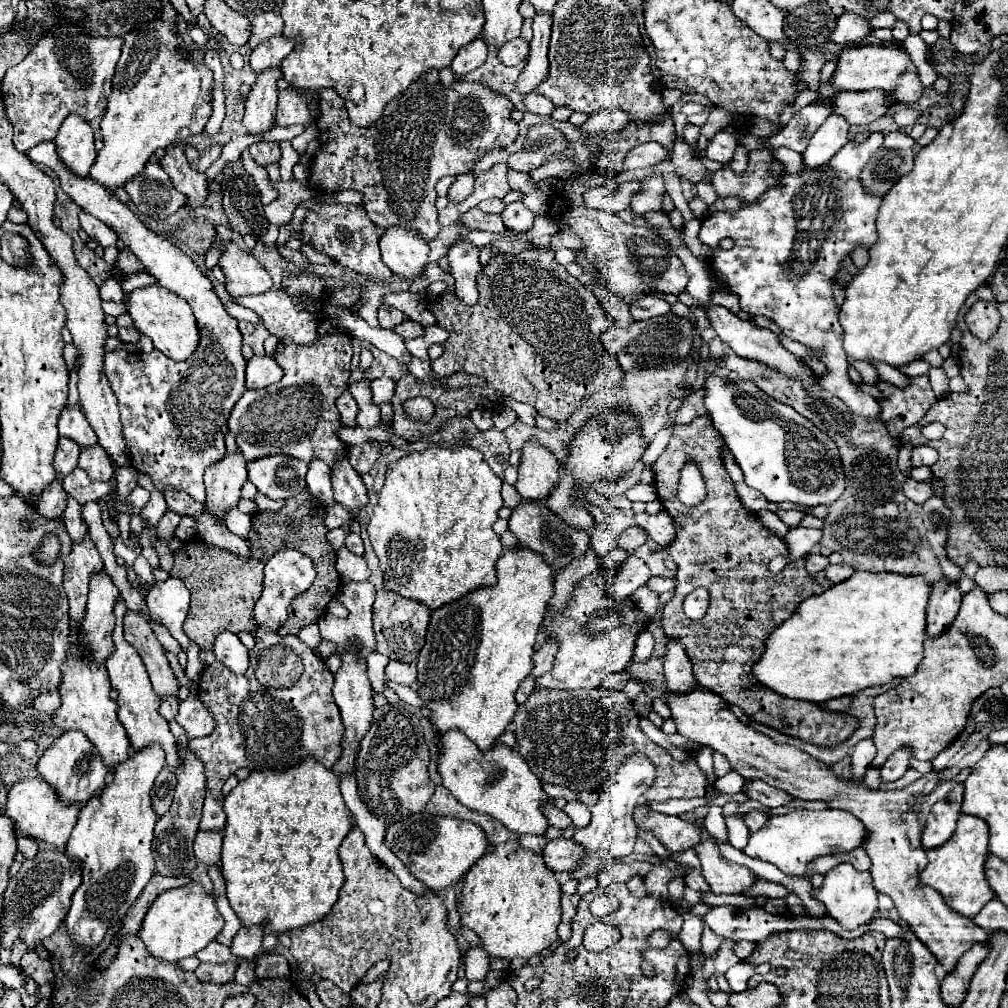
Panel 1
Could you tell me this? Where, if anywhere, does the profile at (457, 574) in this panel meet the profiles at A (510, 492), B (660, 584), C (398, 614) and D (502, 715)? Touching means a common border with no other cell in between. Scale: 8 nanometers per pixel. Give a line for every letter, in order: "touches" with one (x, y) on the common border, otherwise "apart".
A: touches (501, 494)
B: apart
C: touches (408, 597)
D: touches (476, 587)

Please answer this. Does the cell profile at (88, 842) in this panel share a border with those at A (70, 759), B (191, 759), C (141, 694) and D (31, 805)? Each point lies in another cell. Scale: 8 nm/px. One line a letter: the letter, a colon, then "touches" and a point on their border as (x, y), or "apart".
A: touches (100, 791)
B: touches (151, 845)
C: touches (161, 747)
D: touches (73, 827)

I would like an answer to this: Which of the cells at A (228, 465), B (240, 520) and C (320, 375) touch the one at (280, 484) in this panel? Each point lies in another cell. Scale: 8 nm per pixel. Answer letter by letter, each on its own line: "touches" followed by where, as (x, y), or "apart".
A: touches (246, 470)
B: apart
C: touches (280, 452)

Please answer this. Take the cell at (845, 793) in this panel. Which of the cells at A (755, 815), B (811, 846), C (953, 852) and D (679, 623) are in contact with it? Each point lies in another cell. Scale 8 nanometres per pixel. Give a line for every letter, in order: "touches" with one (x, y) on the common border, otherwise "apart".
A: apart
B: touches (856, 818)
C: touches (938, 891)
D: touches (713, 693)

